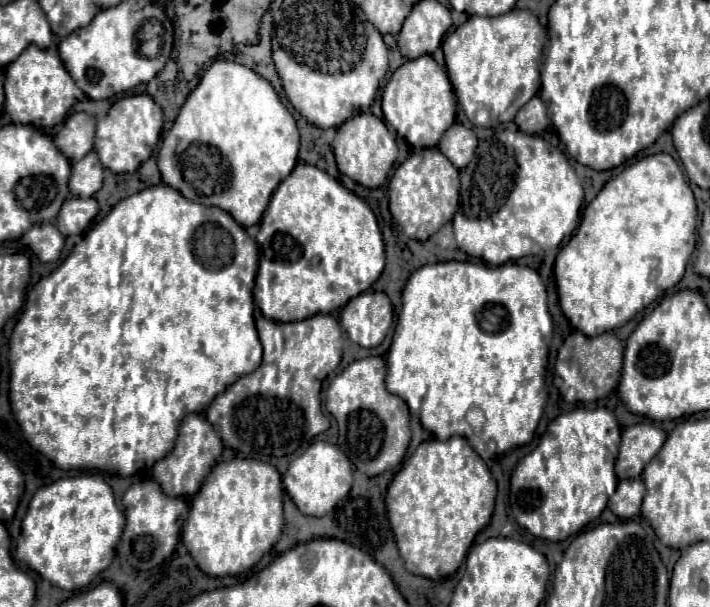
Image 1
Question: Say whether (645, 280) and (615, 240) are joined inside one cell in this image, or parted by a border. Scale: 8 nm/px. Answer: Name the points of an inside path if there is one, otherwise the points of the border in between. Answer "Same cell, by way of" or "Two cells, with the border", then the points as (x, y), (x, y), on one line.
Same cell, by way of (634, 259)

